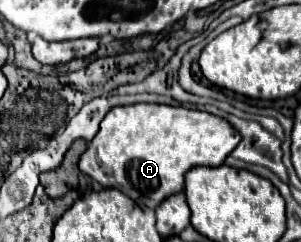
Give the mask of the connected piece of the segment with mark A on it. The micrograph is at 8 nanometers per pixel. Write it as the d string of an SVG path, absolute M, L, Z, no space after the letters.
M132 104L112 108L100 122L100 130L80 158L80 170L104 188L116 188L140 206L156 208L162 200L184 190L184 174L194 166L222 166L226 156L238 146L238 130L226 120L200 110L166 104Z

